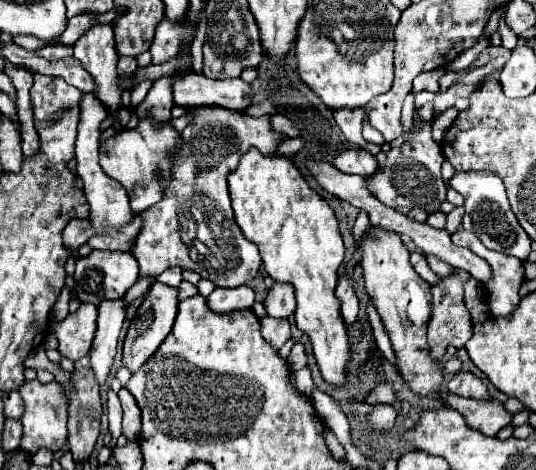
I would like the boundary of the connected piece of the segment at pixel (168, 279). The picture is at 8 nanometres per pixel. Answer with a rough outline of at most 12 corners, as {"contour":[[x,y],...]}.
{"contour":[[167,269],[157,277],[157,281],[167,285],[181,283],[181,269]]}

